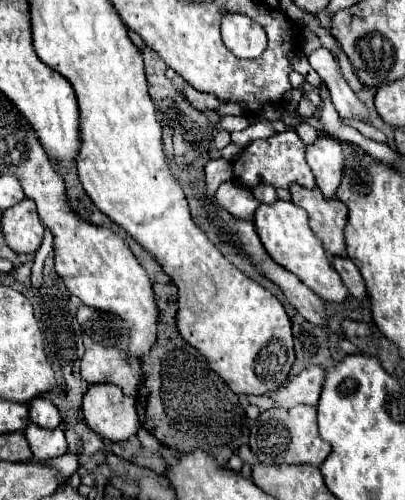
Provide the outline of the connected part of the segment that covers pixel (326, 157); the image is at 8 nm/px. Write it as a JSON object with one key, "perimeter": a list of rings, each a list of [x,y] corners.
{"perimeter":[[[319,136],[315,144],[307,146],[307,164],[311,166],[323,196],[335,198],[345,168],[345,152],[341,150],[341,144],[333,138]]]}

